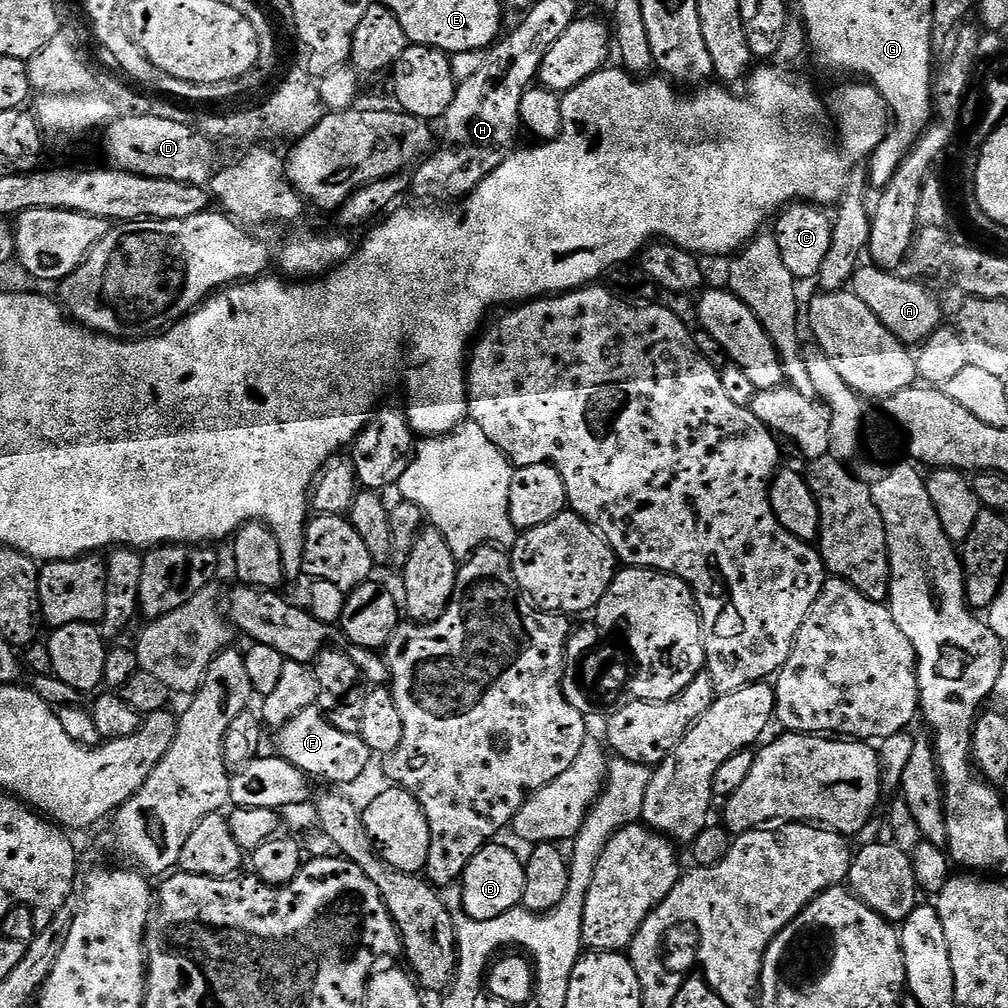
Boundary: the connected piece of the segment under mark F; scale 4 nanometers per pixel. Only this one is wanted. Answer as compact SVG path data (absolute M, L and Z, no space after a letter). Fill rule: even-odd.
M319 707L303 708L294 718L279 725L276 736L276 748L283 760L288 760L298 770L302 770L309 778L321 776L328 784L352 784L364 776L368 763L374 760L372 751L362 742L357 734L342 734L320 711Z

